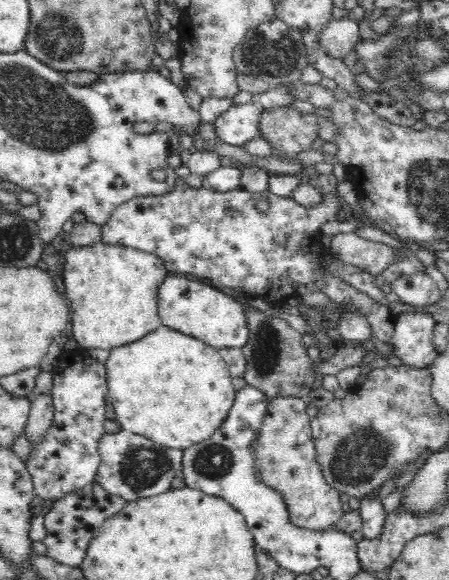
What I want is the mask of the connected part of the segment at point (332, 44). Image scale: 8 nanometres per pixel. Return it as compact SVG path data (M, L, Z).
M344 16L329 21L322 30L320 44L326 48L326 52L332 59L343 59L360 40L357 23Z

